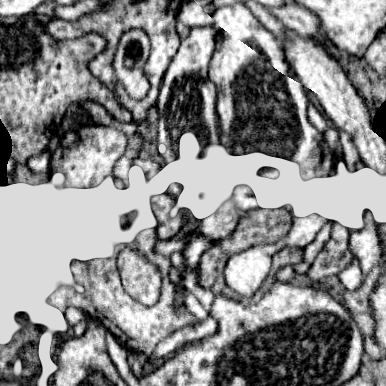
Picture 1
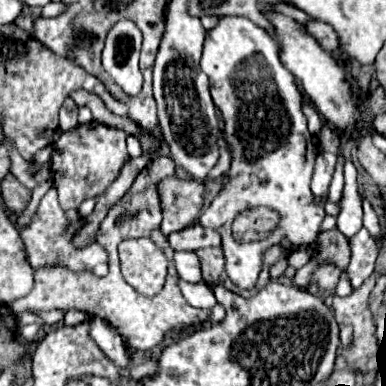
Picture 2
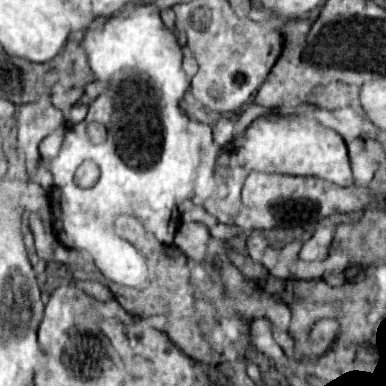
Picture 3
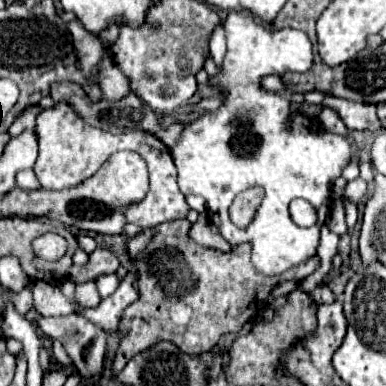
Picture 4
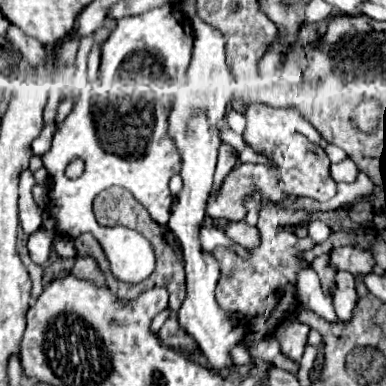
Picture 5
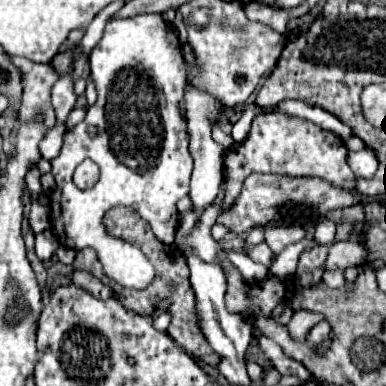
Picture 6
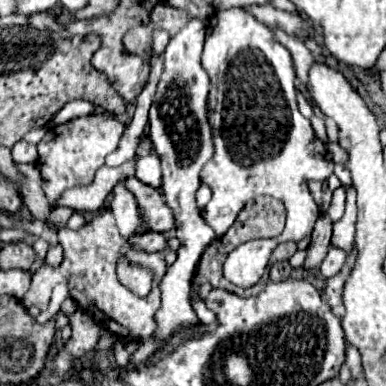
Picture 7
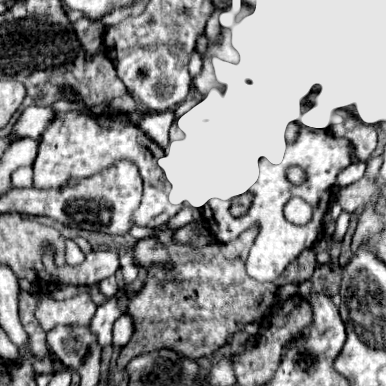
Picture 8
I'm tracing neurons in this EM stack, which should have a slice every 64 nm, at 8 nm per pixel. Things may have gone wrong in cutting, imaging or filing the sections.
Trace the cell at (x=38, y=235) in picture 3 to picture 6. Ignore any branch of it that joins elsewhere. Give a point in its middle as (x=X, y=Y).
(x=45, y=244)

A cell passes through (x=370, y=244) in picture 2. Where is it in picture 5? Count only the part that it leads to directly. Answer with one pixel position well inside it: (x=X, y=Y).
(x=29, y=217)

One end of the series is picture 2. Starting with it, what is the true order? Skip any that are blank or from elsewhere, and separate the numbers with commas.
2, 1, 7, 5, 6, 3, 8, 4

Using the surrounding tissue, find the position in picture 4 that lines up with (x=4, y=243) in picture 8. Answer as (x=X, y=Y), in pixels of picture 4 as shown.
(x=7, y=239)

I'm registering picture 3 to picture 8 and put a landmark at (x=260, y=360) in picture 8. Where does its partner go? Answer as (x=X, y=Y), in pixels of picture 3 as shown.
(x=135, y=356)

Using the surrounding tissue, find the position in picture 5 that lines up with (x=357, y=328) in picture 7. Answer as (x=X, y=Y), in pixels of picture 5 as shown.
(x=10, y=323)

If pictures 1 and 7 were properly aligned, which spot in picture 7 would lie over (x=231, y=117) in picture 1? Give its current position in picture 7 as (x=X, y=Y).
(x=225, y=104)

